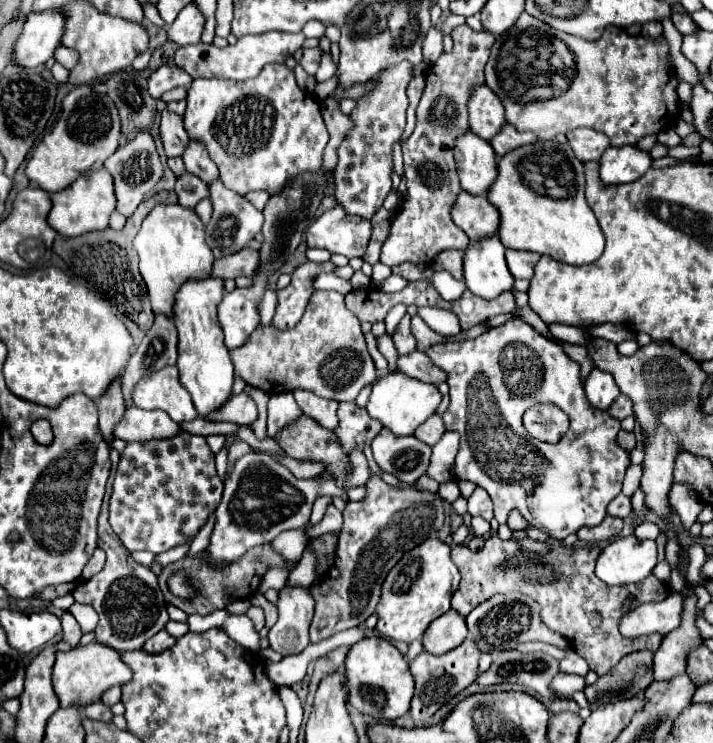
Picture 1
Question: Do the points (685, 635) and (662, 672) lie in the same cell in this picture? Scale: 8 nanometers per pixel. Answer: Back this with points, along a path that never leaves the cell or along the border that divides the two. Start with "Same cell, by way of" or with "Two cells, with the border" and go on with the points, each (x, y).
Same cell, by way of (671, 653)

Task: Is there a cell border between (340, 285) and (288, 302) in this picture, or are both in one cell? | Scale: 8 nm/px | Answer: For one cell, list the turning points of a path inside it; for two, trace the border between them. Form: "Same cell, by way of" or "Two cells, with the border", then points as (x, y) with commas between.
Two cells, with the border (316, 291), (313, 287), (313, 284), (314, 281), (319, 277), (319, 275), (321, 275), (322, 273), (334, 273)

